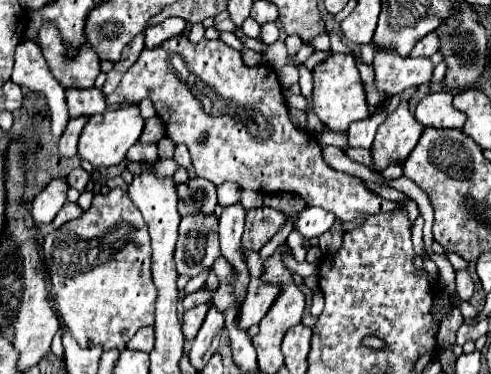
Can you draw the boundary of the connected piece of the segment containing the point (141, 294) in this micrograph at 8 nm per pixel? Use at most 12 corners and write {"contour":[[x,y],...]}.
{"contour":[[123,189],[45,237],[79,347],[153,325],[147,223]]}

